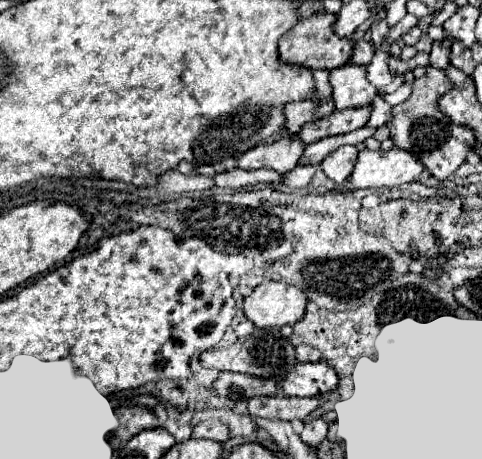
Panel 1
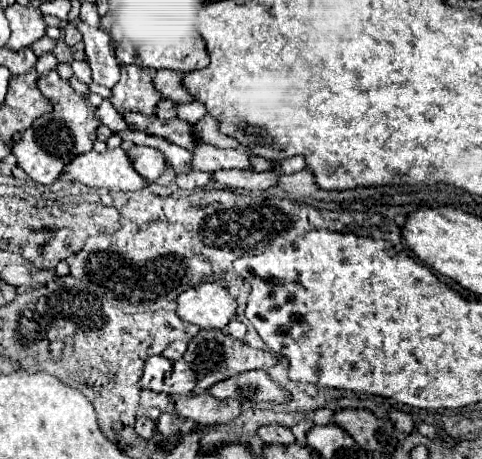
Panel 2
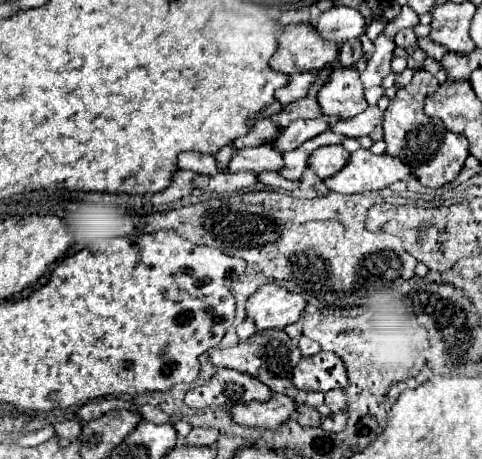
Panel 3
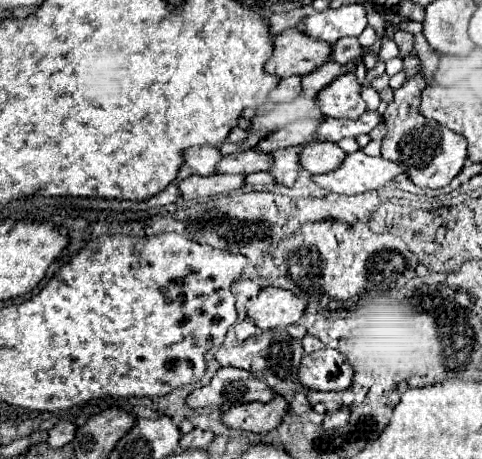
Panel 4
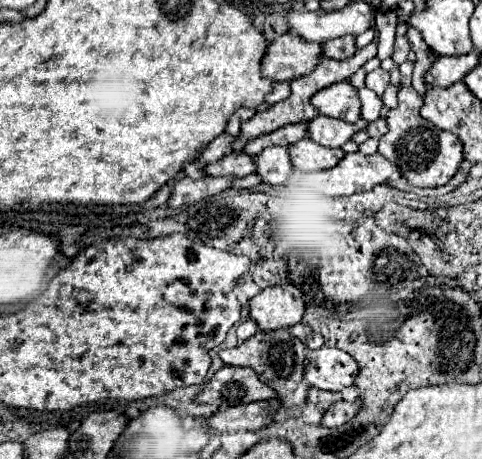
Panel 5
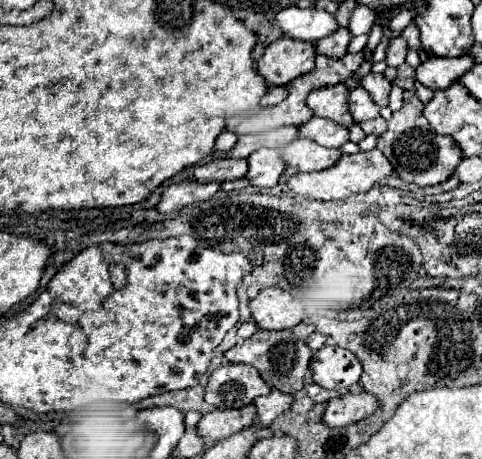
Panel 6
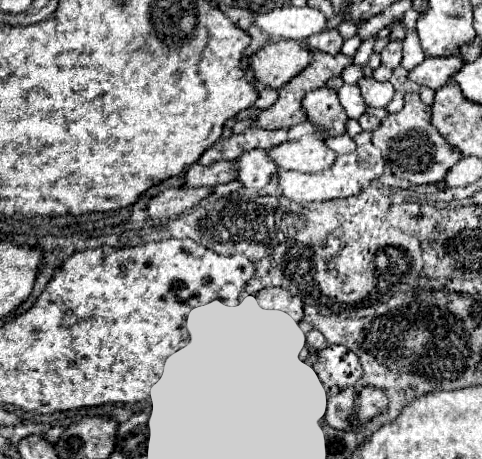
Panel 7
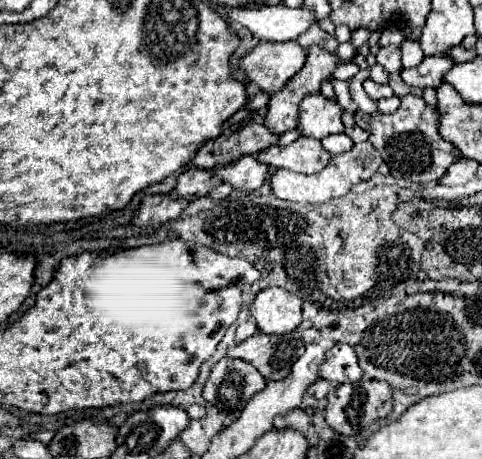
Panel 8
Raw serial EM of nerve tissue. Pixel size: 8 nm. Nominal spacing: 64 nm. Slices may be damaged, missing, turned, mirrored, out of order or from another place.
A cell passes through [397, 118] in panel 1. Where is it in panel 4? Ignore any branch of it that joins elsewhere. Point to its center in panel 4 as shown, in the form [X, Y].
[431, 156]

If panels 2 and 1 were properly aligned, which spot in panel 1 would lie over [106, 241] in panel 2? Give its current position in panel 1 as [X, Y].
[375, 241]

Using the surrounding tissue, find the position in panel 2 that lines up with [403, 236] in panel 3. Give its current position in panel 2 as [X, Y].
[78, 236]

